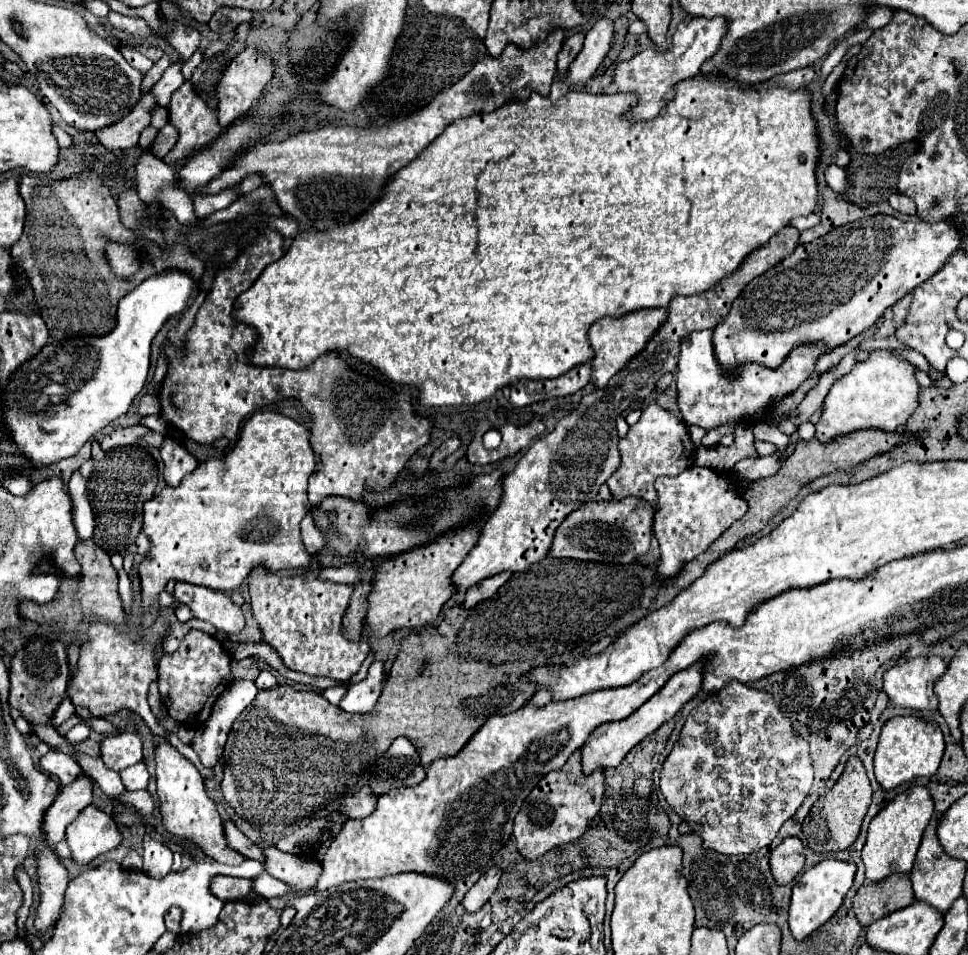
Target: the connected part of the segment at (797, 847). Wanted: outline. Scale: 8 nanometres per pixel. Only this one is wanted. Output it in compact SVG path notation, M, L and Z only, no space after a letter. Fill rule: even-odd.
M787 837L779 847L773 849L769 865L775 883L779 885L791 883L805 865L803 843L797 837Z

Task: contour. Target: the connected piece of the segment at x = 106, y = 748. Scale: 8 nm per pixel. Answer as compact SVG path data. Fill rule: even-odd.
M137 733L107 735L107 737L103 737L103 741L99 745L101 745L103 763L113 771L127 769L143 759L141 737Z

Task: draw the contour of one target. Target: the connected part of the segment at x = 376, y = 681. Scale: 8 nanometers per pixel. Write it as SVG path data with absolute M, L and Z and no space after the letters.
M375 661L369 667L367 679L349 687L349 691L341 699L339 707L347 713L357 713L357 715L369 713L381 695L383 679L385 679L385 661Z

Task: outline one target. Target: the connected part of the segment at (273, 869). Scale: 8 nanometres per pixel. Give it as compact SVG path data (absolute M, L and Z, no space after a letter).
M267 847L267 873L285 881L295 891L305 891L315 885L319 877L319 861L303 861L291 853L283 853L277 847Z

